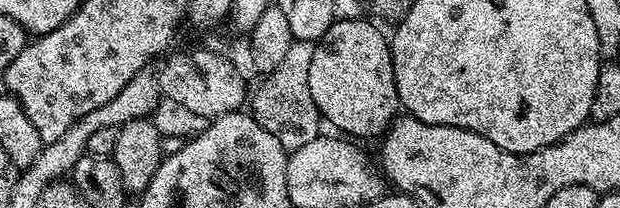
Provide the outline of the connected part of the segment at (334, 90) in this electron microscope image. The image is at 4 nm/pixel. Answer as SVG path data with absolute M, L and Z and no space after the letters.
M347 18L344 22L332 22L315 46L313 64L309 64L309 92L320 115L326 121L328 118L337 129L344 130L339 132L356 139L367 138L370 134L382 135L401 110L388 39L383 39L374 21L366 21Z

